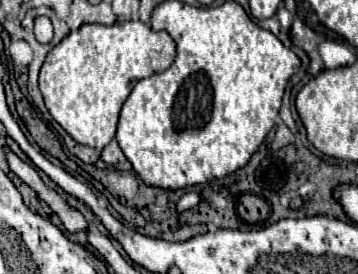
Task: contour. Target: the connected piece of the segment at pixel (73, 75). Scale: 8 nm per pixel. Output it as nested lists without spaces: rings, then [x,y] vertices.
[[[139,20],[127,22],[127,28],[101,26],[101,24],[83,24],[77,32],[71,32],[63,42],[59,42],[51,54],[47,54],[45,64],[39,74],[39,88],[45,98],[45,106],[51,116],[61,124],[61,128],[79,144],[103,150],[115,136],[119,110],[133,90],[133,86],[157,72],[167,70],[175,60],[175,40],[165,32],[153,32],[147,24]]]

